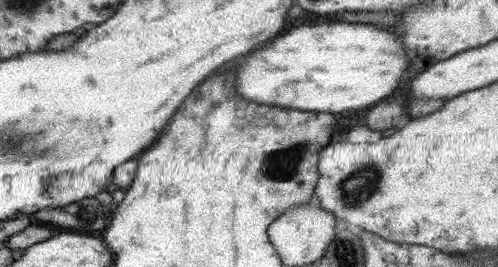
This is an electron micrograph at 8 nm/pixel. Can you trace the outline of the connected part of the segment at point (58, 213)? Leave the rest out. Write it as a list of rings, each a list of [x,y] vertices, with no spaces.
[[[94,197],[84,198],[60,208],[44,208],[30,216],[32,222],[44,222],[50,226],[72,228],[78,234],[90,234],[104,227],[101,204]]]

